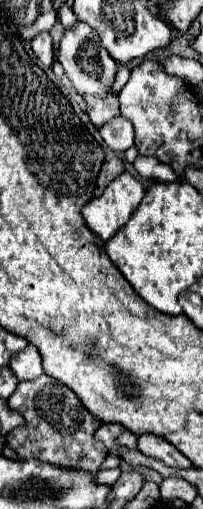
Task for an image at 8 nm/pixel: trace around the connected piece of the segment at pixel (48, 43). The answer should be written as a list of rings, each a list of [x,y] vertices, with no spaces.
[[[42,32],[38,36],[32,38],[32,50],[34,54],[38,56],[38,60],[44,64],[44,66],[52,66],[52,54],[54,54],[54,48],[52,48],[52,38],[48,32]]]

